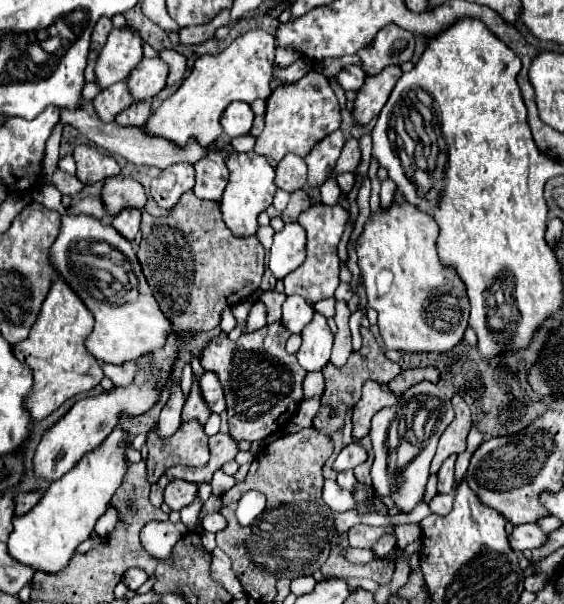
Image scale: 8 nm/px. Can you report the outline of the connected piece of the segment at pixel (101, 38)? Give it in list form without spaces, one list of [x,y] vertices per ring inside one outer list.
[[[101,17],[101,19],[97,21],[97,25],[95,25],[95,29],[93,29],[93,37],[91,37],[93,43],[97,43],[99,47],[103,47],[105,41],[107,41],[107,37],[109,37],[109,33],[111,33],[111,29],[113,29],[111,19]]]

